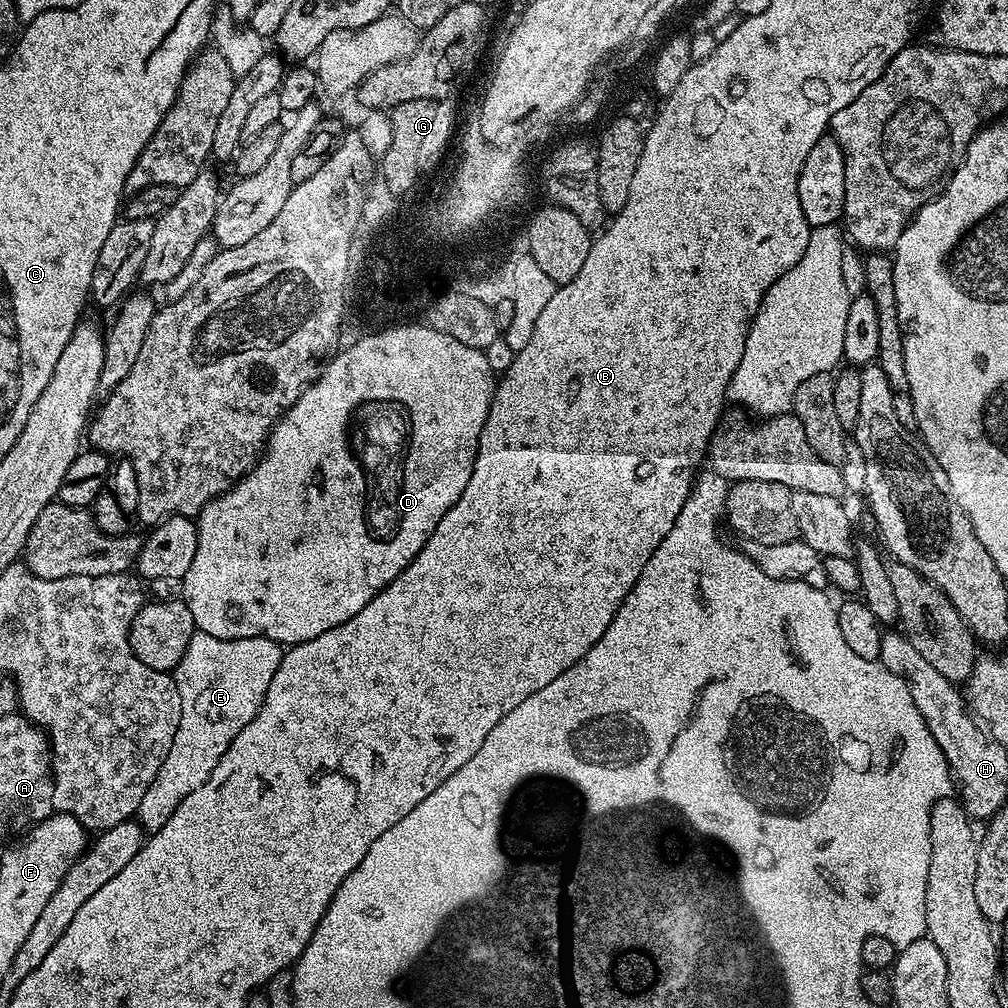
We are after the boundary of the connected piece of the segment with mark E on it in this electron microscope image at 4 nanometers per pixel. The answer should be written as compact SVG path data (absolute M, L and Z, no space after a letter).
M199 630L192 635L182 662L174 670L178 694L182 697L178 734L174 734L170 754L166 754L166 762L154 774L154 782L150 782L150 790L146 790L135 815L145 833L162 830L170 822L170 814L182 806L186 794L194 794L214 774L214 766L218 766L230 742L258 714L284 653L281 645L265 636L219 640Z

